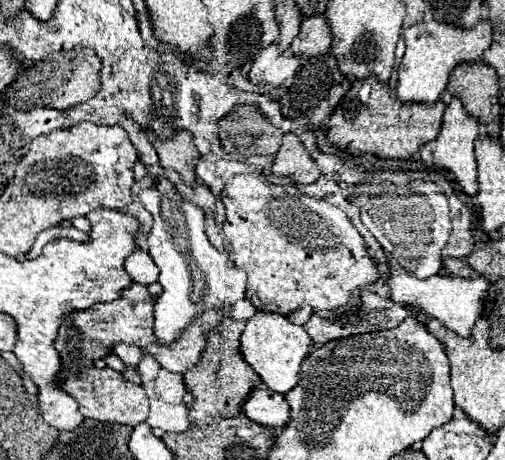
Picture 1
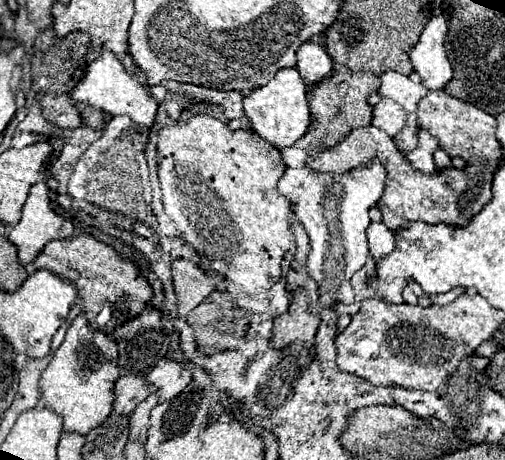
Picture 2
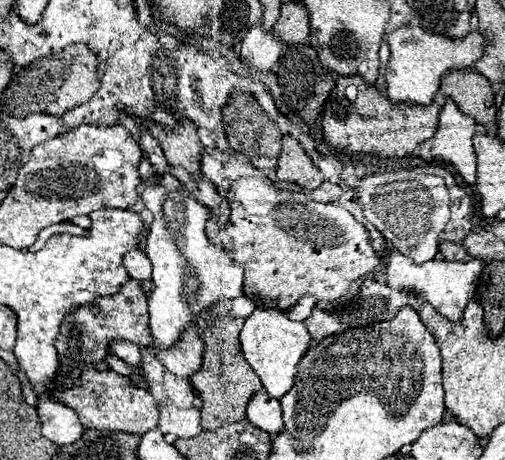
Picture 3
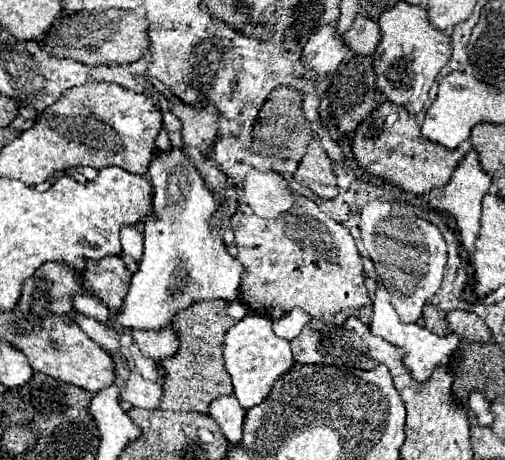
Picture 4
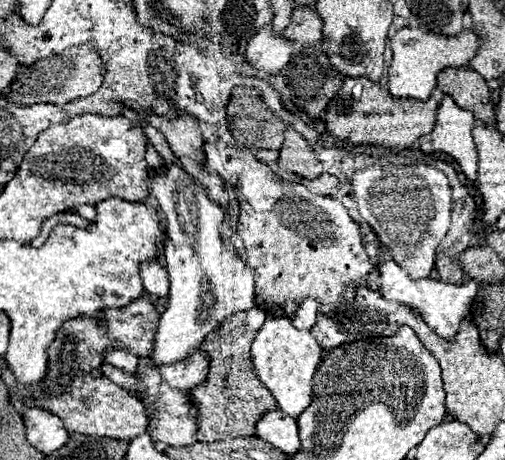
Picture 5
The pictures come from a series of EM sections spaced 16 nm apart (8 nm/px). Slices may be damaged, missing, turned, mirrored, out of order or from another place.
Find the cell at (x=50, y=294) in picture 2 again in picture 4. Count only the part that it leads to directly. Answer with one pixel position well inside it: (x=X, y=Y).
(x=462, y=102)

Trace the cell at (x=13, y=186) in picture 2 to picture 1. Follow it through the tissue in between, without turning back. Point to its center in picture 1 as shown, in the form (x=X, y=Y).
(x=501, y=173)

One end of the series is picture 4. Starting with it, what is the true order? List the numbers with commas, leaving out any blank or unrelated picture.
4, 5, 3, 1, 2

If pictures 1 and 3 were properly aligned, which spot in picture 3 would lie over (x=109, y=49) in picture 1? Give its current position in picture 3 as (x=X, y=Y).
(x=103, y=44)

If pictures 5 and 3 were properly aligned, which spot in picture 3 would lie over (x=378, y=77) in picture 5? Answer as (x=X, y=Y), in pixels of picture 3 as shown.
(x=374, y=75)

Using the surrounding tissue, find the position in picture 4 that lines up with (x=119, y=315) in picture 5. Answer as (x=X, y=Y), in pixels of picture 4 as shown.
(x=95, y=266)

